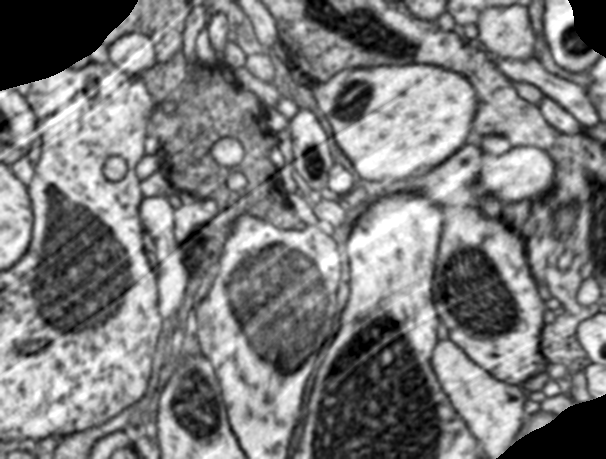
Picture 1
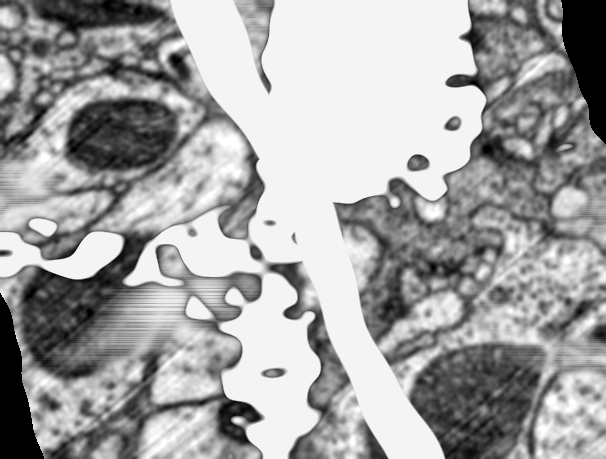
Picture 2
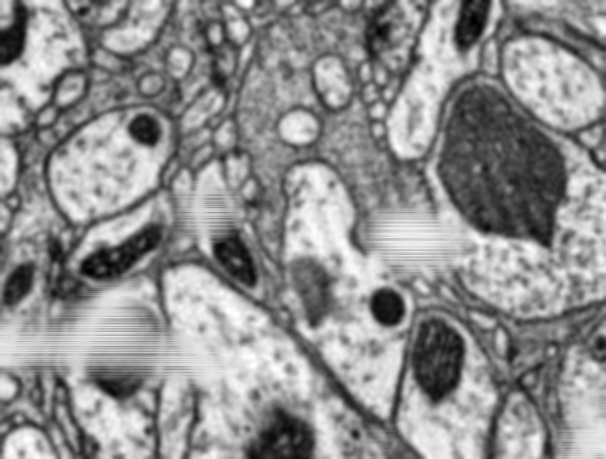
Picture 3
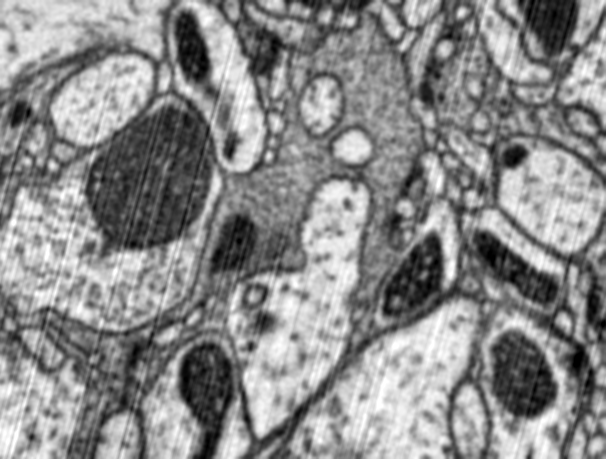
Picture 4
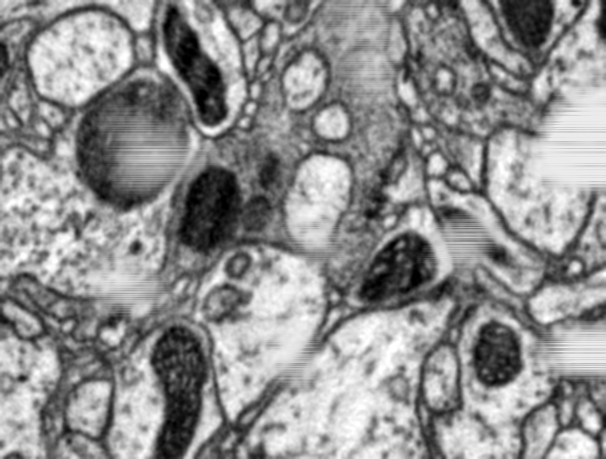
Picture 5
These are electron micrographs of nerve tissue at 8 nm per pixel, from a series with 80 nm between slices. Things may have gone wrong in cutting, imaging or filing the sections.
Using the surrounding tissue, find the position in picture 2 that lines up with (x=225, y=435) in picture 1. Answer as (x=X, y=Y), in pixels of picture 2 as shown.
(x=222, y=405)

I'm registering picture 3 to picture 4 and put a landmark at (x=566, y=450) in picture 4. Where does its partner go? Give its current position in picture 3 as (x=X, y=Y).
(x=78, y=424)

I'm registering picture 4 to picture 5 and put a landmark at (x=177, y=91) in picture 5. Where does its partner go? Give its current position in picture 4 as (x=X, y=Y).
(x=195, y=124)

